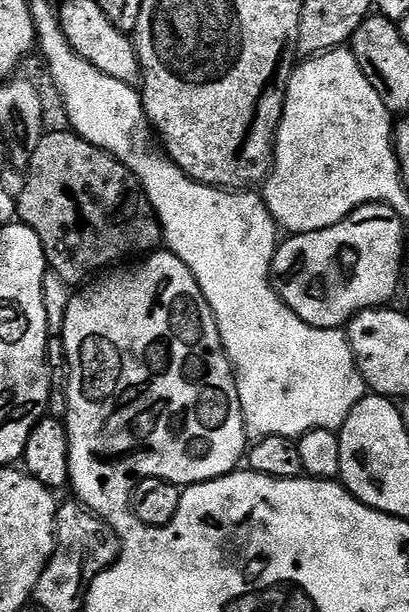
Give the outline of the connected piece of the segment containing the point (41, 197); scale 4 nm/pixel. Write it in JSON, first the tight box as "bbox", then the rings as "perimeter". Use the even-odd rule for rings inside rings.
{"bbox":[16,131,161,285],"perimeter":[[[45,131],[38,146],[34,146],[34,154],[23,176],[24,185],[21,186],[20,196],[18,192],[16,200],[19,223],[34,230],[34,234],[38,234],[38,242],[42,242],[42,250],[44,257],[48,259],[49,269],[56,272],[64,284],[83,285],[93,274],[123,261],[120,260],[123,256],[136,258],[141,254],[151,254],[161,247],[160,220],[147,194],[136,181],[135,174],[106,150],[86,142],[75,132]]]}

